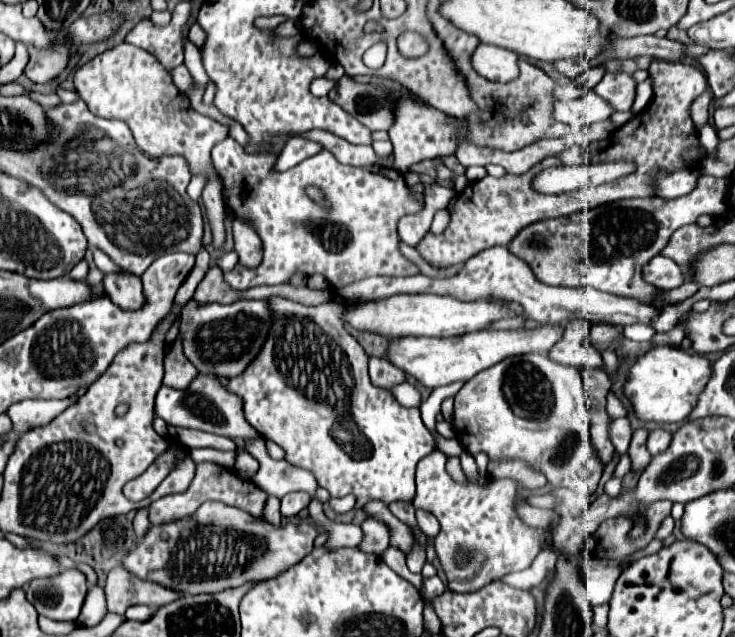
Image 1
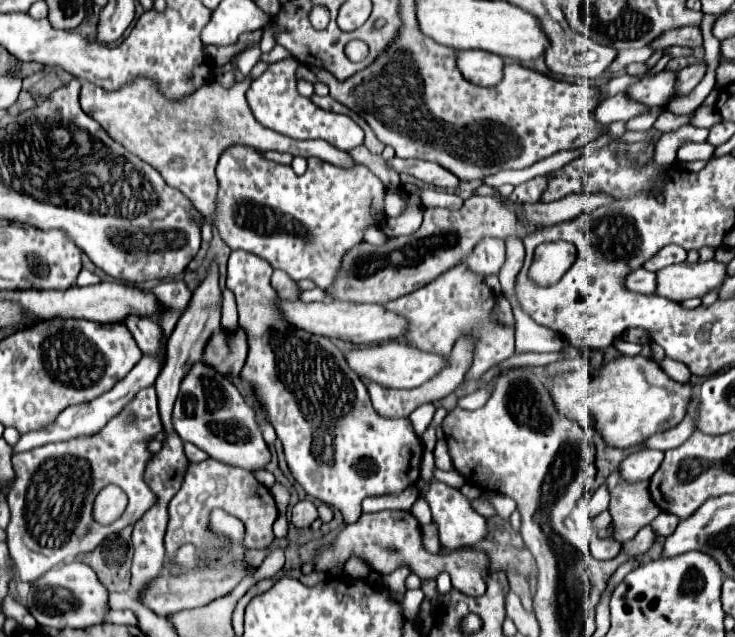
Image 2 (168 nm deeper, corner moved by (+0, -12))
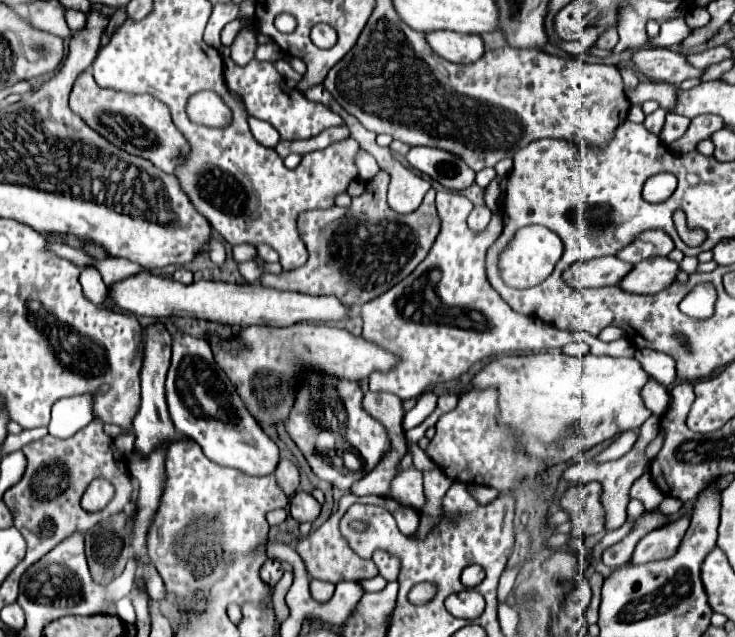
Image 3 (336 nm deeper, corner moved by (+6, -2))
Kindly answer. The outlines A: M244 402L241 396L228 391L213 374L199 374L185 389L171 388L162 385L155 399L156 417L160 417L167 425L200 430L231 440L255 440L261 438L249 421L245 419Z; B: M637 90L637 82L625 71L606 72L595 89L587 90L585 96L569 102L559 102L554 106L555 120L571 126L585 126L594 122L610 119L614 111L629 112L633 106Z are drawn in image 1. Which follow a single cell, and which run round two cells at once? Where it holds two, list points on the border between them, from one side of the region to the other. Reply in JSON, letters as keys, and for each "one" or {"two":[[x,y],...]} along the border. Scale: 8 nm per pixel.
{"A":"one","B":{"two":[[594,89],[605,99],[614,110]]}}

